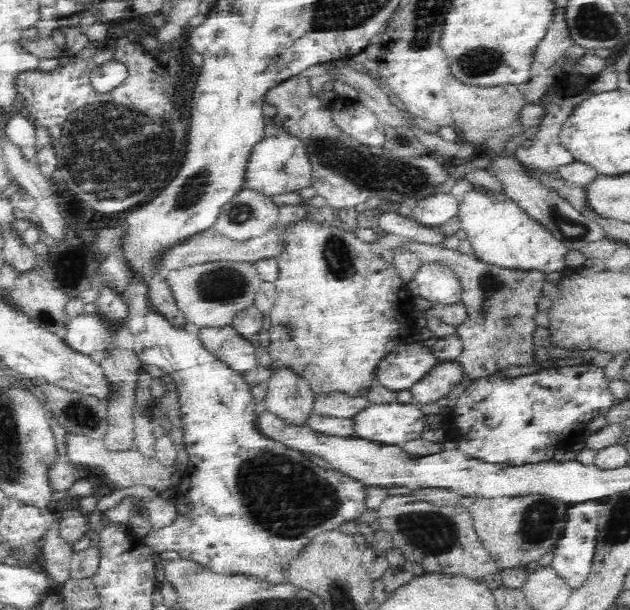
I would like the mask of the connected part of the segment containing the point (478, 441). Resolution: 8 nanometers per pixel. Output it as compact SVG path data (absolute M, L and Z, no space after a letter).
M562 362L537 372L524 374L516 371L513 376L490 376L474 379L474 382L460 394L455 406L442 418L450 436L450 444L467 455L492 464L522 466L538 462L552 461L562 449L558 440L566 438L576 430L586 428L588 421L604 416L614 405L609 379L605 368L594 366L592 362Z

